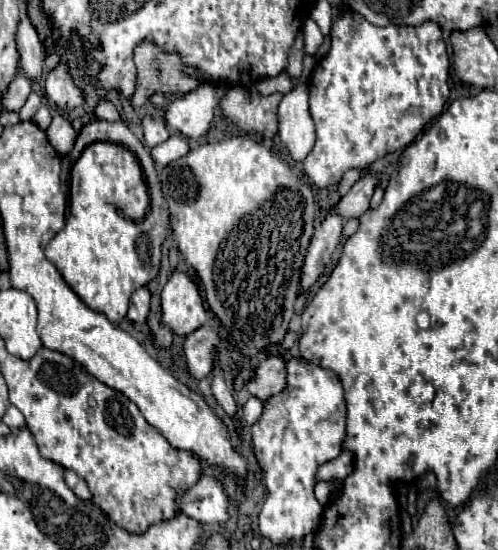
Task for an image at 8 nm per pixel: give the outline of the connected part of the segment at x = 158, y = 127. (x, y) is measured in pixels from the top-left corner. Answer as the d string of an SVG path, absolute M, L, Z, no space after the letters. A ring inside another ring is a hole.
M146 114L142 118L142 132L144 132L144 140L150 148L162 144L164 140L168 140L168 128L164 124L164 120L158 120L150 114Z

